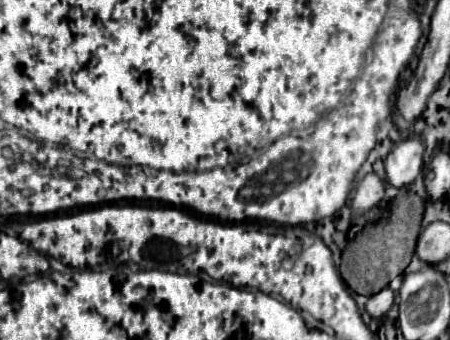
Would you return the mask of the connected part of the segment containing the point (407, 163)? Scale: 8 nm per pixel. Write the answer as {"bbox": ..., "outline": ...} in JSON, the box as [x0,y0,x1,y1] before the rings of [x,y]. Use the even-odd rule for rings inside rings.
{"bbox":[384,138,424,190],"outline":[[[420,138],[398,142],[384,160],[388,184],[398,190],[410,188],[416,182],[416,176],[422,172],[422,156],[424,144]]]}

